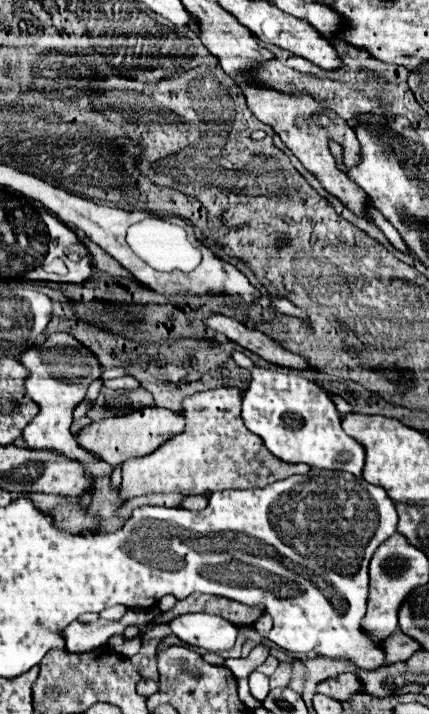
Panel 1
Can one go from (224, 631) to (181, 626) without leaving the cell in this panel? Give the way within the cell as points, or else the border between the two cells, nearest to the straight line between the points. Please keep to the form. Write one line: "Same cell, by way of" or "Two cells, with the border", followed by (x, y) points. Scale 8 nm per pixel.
Same cell, by way of (202, 629)

